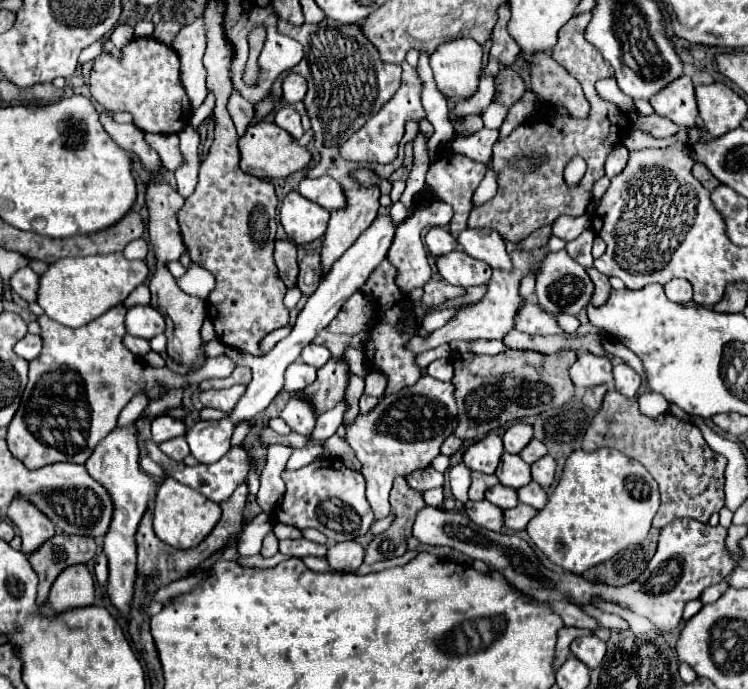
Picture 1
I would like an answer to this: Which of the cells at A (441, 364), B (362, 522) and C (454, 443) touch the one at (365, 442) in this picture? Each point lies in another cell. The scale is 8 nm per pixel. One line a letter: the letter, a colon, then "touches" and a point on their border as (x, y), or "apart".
A: touches (436, 378)
B: touches (366, 497)
C: touches (443, 441)

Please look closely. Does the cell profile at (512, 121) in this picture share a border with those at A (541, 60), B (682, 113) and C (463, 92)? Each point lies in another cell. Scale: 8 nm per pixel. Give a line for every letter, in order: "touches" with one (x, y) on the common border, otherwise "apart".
A: touches (535, 96)
B: apart
C: apart

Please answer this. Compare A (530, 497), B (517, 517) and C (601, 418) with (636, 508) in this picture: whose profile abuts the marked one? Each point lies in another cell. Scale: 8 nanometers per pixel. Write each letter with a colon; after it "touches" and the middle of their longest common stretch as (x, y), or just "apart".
A: touches (545, 504)
B: touches (531, 519)
C: touches (641, 465)

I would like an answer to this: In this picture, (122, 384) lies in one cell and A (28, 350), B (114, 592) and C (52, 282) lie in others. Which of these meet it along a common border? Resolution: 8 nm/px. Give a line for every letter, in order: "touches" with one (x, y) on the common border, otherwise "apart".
A: touches (41, 348)
B: touches (98, 443)
C: touches (86, 323)

